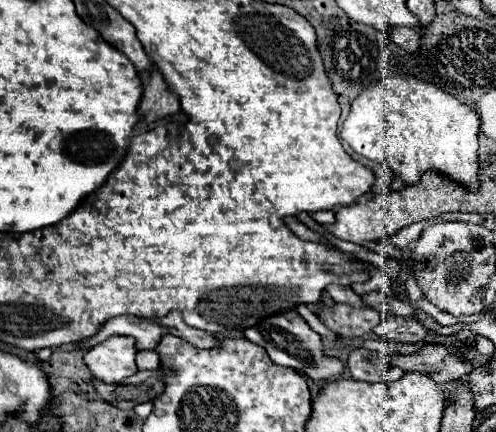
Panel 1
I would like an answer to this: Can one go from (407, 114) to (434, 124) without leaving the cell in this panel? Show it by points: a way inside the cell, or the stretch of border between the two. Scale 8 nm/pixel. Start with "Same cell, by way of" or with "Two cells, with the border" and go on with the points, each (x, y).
Same cell, by way of (424, 111)

